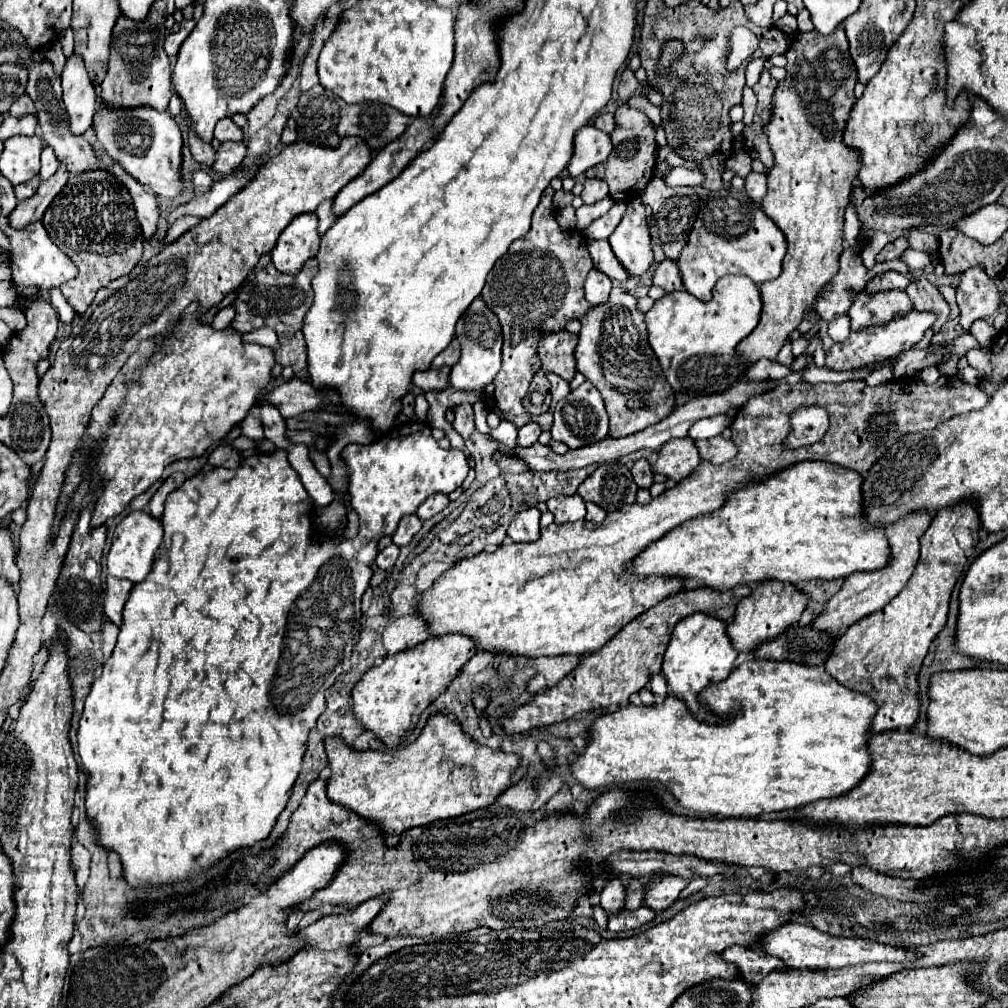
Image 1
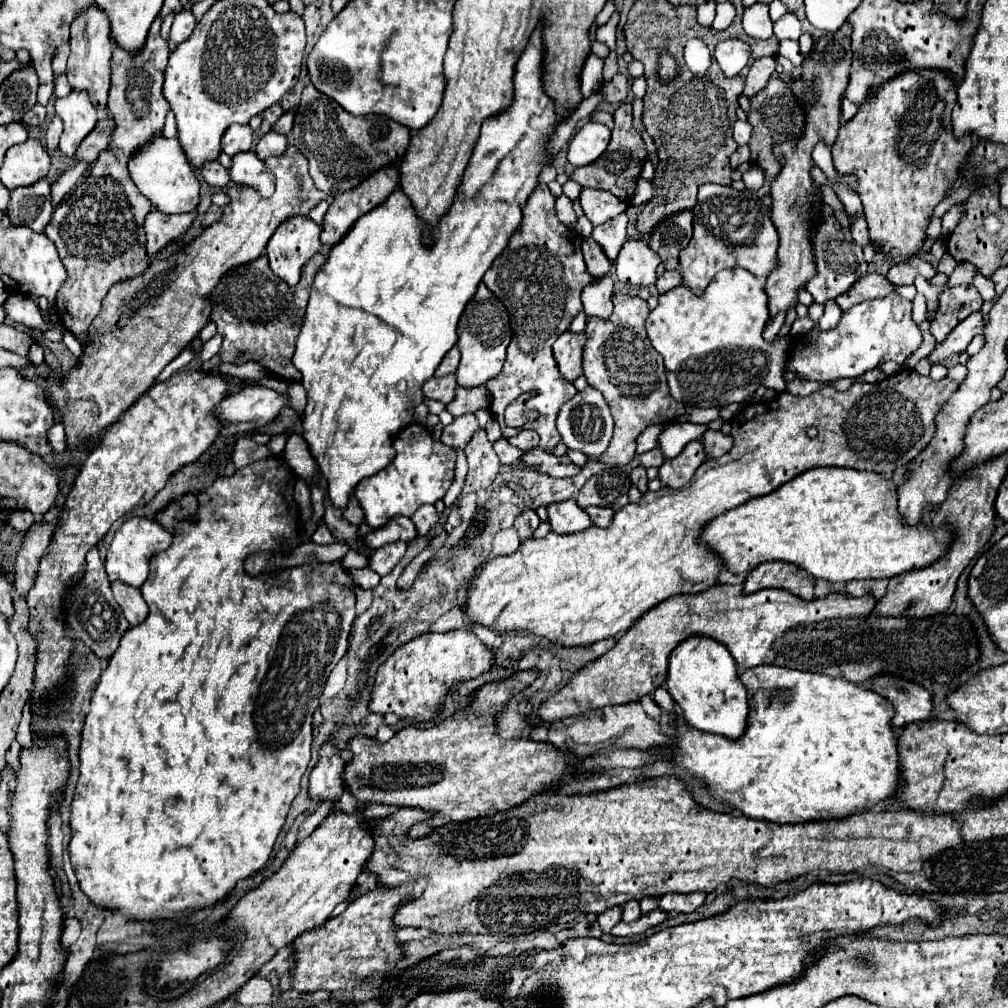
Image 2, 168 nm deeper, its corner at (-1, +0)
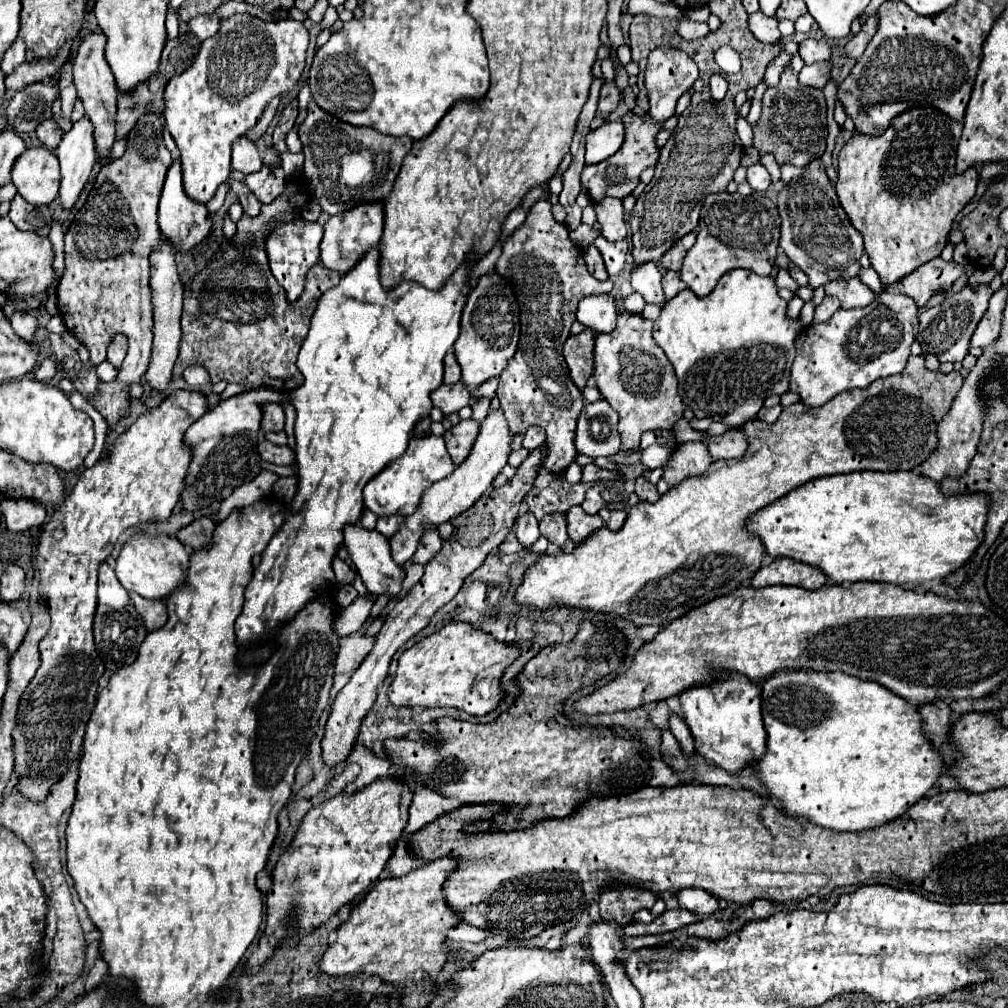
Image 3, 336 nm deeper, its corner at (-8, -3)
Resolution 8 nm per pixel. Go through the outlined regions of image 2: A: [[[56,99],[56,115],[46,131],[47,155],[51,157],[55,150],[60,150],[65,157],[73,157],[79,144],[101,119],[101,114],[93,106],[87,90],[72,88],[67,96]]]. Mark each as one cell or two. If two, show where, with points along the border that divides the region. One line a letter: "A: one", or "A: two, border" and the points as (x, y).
A: two, border (56, 114), (62, 122), (62, 131), (57, 144), (58, 149)

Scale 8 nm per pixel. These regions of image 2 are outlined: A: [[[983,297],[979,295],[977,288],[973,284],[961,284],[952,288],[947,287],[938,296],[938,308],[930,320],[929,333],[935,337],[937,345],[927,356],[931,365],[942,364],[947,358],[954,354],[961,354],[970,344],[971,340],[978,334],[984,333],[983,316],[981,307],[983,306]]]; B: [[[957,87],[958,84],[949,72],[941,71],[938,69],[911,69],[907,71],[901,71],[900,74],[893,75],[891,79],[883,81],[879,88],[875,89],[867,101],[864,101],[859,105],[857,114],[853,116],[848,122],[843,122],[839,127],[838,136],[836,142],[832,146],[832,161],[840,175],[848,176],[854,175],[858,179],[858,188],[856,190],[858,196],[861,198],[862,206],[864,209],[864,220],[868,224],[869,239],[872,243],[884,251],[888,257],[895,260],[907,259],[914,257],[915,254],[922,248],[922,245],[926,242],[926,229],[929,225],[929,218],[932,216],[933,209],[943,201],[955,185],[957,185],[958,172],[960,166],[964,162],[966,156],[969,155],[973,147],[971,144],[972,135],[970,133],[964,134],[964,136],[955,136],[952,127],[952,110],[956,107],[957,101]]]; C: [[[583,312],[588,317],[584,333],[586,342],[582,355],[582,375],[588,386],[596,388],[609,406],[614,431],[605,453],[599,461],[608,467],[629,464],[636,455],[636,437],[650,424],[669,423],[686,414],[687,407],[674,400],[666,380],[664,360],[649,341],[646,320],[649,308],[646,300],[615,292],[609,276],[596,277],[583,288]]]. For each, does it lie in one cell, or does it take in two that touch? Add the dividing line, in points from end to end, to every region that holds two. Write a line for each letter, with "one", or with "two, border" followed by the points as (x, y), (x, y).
A: two, border (980, 311), (970, 313), (937, 343)
B: one
C: two, border (614, 291), (611, 294), (612, 311), (605, 318), (594, 315), (588, 317)

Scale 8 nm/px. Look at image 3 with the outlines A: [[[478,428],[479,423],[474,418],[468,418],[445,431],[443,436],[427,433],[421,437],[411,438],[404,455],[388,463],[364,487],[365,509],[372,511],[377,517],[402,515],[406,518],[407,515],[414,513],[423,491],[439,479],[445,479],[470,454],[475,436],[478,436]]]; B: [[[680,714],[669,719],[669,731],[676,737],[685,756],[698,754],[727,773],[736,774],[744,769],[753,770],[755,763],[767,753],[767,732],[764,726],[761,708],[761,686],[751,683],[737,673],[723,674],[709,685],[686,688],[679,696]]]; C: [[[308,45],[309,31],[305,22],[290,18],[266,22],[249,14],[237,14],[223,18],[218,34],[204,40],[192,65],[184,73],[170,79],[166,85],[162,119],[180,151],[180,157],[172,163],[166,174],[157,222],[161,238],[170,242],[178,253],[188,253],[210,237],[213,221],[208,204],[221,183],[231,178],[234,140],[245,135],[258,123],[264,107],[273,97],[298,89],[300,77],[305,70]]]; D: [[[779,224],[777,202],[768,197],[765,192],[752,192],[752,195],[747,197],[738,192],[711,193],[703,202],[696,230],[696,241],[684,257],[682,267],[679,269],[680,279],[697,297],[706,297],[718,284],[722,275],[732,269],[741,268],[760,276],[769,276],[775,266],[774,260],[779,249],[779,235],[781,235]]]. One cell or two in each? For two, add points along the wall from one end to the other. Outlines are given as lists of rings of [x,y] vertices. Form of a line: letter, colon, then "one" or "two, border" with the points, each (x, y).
A: two, border (443, 436), (449, 459), (456, 466)
B: two, border (679, 714), (689, 729), (697, 753)
C: two, border (178, 160), (181, 168), (183, 190), (196, 202), (207, 205)
D: one

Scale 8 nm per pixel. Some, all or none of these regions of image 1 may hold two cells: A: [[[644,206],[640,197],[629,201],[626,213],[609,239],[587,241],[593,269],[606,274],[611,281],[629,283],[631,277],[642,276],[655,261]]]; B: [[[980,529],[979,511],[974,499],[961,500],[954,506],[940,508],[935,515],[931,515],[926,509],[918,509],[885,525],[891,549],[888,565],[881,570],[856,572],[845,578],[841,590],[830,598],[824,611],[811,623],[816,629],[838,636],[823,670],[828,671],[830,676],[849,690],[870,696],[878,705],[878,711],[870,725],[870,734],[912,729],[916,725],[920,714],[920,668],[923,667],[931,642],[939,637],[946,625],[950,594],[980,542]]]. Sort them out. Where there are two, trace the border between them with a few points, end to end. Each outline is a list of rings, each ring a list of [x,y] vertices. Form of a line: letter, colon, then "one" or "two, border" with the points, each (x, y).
A: two, border (608, 239), (607, 242), (614, 257), (631, 276)
B: two, border (933, 515), (918, 540), (919, 556), (905, 584), (883, 606), (864, 615), (838, 636)

